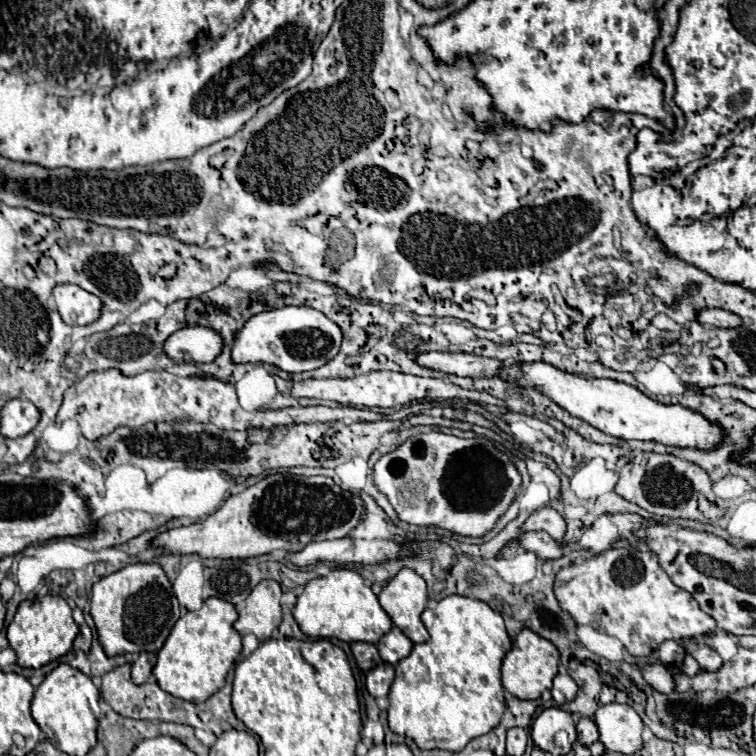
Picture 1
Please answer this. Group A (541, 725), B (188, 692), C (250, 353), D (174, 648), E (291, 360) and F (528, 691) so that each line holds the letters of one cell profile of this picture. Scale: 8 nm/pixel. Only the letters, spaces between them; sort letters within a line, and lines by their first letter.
A
B D
C E
F

